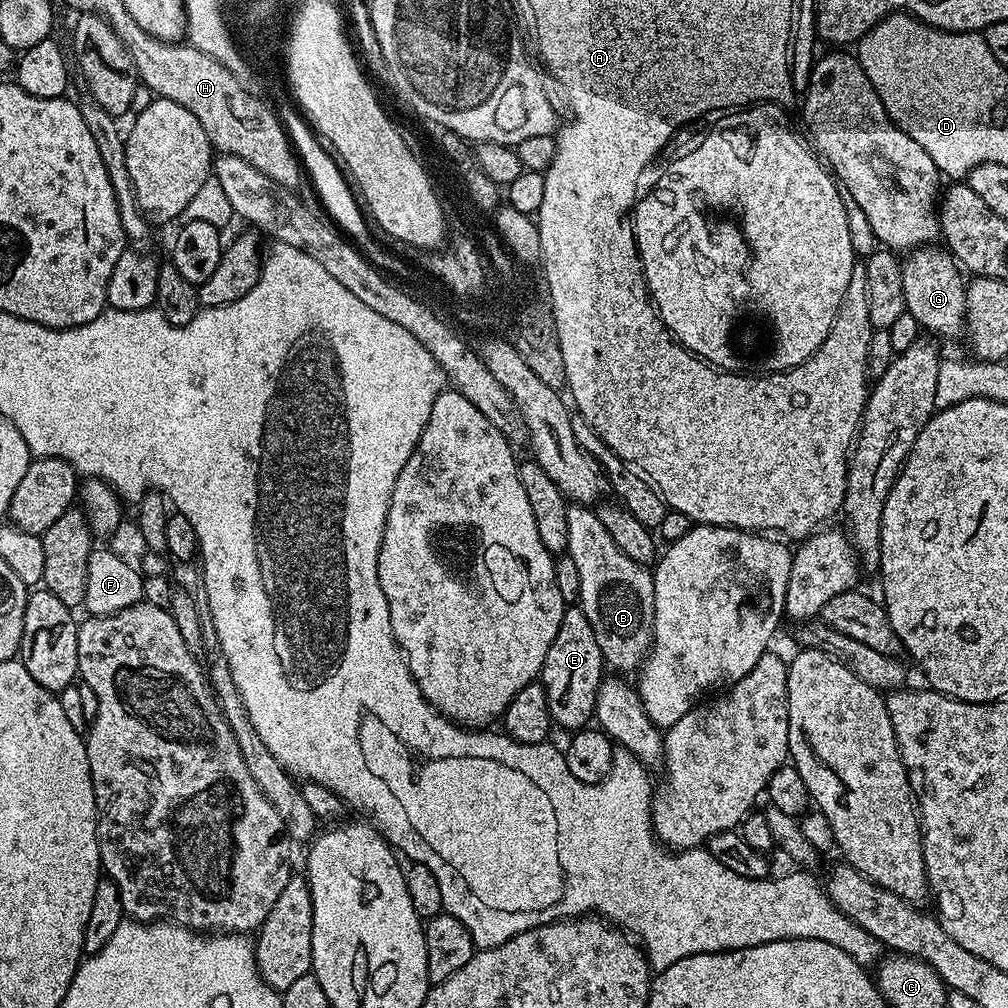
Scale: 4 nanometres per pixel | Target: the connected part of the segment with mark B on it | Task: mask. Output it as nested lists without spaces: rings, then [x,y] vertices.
[[[588,506],[569,507],[566,514],[568,530],[567,555],[574,558],[574,566],[578,566],[578,582],[580,583],[580,599],[578,606],[590,618],[590,626],[594,630],[594,638],[598,638],[598,650],[602,650],[602,658],[609,669],[617,668],[617,673],[635,673],[644,662],[648,649],[652,647],[652,631],[654,630],[654,582],[652,573],[647,567],[634,558],[626,558],[618,546],[614,546],[614,538],[598,522],[595,511]]]

